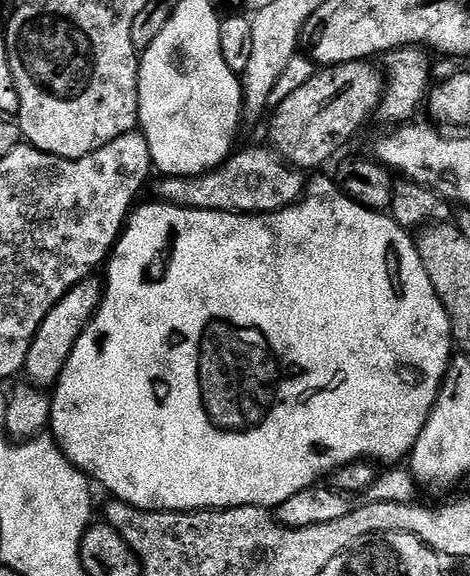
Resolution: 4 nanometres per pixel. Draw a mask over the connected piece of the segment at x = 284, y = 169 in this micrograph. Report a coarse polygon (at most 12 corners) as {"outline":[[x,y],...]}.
{"outline":[[249,148],[201,176],[162,175],[158,201],[180,208],[278,212],[306,177]]}

